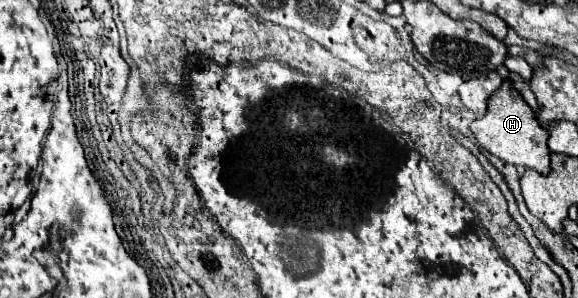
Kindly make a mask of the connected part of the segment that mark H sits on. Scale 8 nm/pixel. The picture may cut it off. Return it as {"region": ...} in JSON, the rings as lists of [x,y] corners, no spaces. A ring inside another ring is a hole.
{"region":[[[503,82],[503,86],[493,92],[487,102],[487,112],[471,122],[471,132],[477,142],[489,150],[493,156],[523,168],[533,168],[541,174],[549,174],[549,146],[547,146],[547,130],[539,126],[533,110],[521,98],[521,94],[511,86],[511,82]]]}

